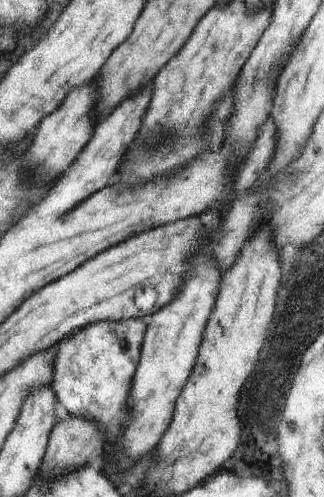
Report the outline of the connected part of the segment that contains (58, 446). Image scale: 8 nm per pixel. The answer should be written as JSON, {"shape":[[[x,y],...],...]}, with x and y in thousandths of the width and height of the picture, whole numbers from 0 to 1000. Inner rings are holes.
{"shape":[[[210,833],[198,843],[179,843],[157,867],[142,922],[133,924],[133,942],[123,942],[123,964],[157,968],[204,948],[228,948],[235,940],[299,934],[324,909],[321,901],[324,869],[290,843]]]}

